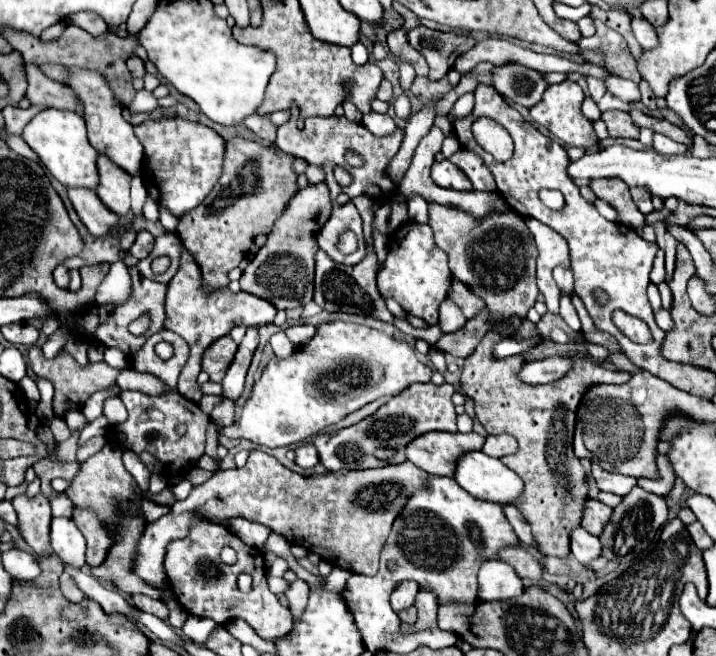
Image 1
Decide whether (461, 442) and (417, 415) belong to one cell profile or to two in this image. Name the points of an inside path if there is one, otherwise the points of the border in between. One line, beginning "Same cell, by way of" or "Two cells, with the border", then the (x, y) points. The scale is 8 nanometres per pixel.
Two cells, with the border (406, 460), (404, 449), (408, 446), (408, 443), (411, 443), (412, 439), (415, 439), (418, 435), (428, 434), (428, 431), (458, 431)

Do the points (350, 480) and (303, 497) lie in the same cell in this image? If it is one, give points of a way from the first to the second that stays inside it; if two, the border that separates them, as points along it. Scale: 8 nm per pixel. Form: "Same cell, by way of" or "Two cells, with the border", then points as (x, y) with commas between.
Same cell, by way of (325, 482)

